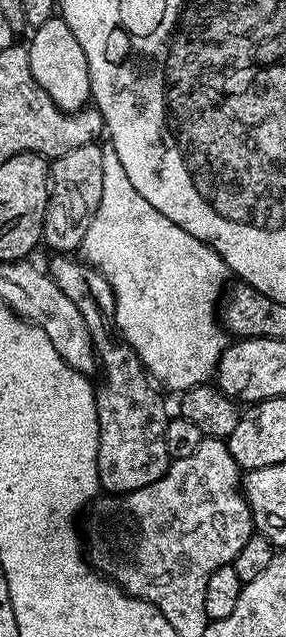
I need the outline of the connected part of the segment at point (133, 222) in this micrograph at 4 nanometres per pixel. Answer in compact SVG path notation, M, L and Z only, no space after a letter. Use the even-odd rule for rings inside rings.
M110 143L103 145L101 168L105 171L105 179L101 183L101 203L83 240L82 260L94 265L95 270L111 282L111 289L115 292L116 314L147 317L147 345L153 352L163 353L164 383L176 385L179 391L186 391L192 385L202 385L214 378L219 358L228 346L223 341L221 317L217 312L217 299L222 298L229 285L229 281L223 278L225 266L221 255L208 249L206 241L198 241L193 239L193 235L183 233L173 219L165 219L161 211L153 209L150 203L141 199L137 187L129 183L129 175L125 175L125 167L121 167L121 159L117 159L117 151L113 151Z

